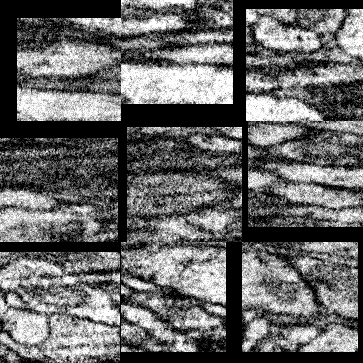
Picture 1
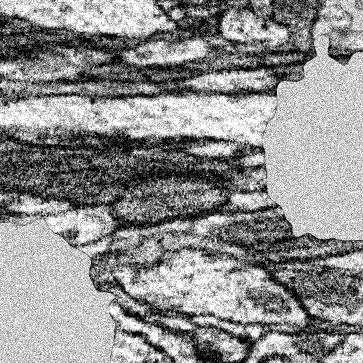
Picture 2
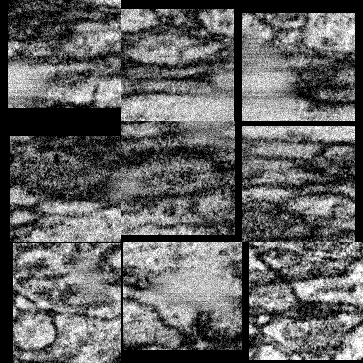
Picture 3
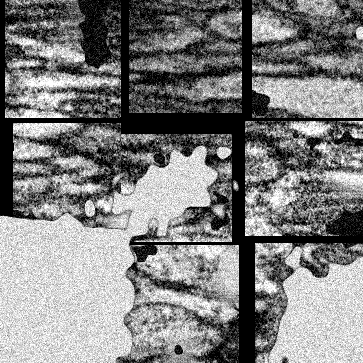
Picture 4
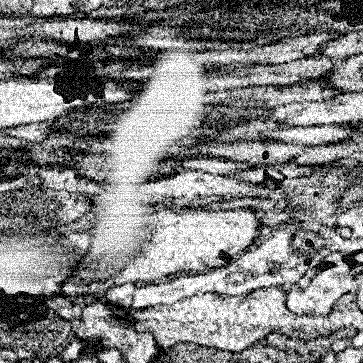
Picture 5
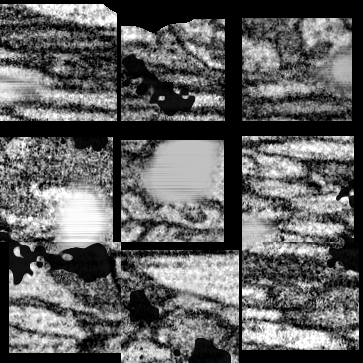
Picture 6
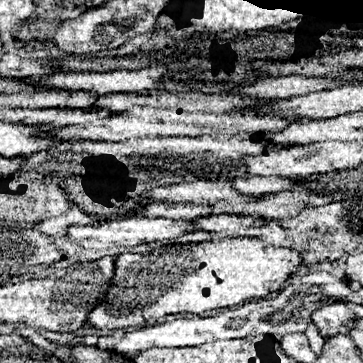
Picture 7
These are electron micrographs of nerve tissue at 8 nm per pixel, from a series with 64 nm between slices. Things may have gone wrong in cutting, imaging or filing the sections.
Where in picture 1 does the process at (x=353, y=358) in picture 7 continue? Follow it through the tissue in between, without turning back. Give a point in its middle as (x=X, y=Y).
(x=75, y=343)

